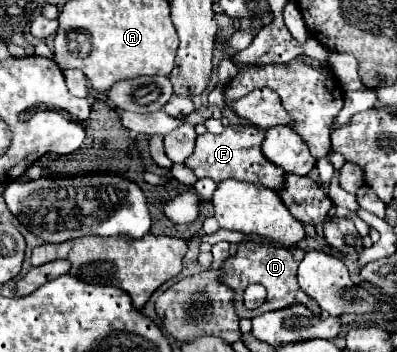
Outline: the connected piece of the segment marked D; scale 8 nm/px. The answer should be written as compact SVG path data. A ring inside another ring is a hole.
M252 240L240 242L236 254L230 256L224 262L222 276L220 276L220 280L226 282L226 286L230 286L234 290L236 314L240 318L254 318L254 316L258 316L262 312L268 312L268 310L282 310L282 308L288 308L288 306L294 306L294 304L302 304L308 310L312 310L312 314L316 318L320 318L322 310L316 306L314 300L310 300L308 294L304 294L300 290L300 286L296 282L296 270L298 270L298 264L302 262L302 258L304 258L304 250L298 248L298 246L288 246L286 248L286 246L276 246L276 244L258 244L258 242L252 242ZM248 284L262 284L268 290L266 302L256 310L246 310L244 302L242 302L242 294L244 294Z

